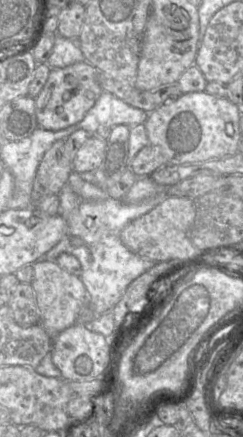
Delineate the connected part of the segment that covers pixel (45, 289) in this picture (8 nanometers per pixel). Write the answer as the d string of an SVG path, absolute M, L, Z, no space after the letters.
M37 261L31 285L40 313L39 323L51 337L80 321L80 314L88 301L88 293L80 277L62 269L57 261Z

